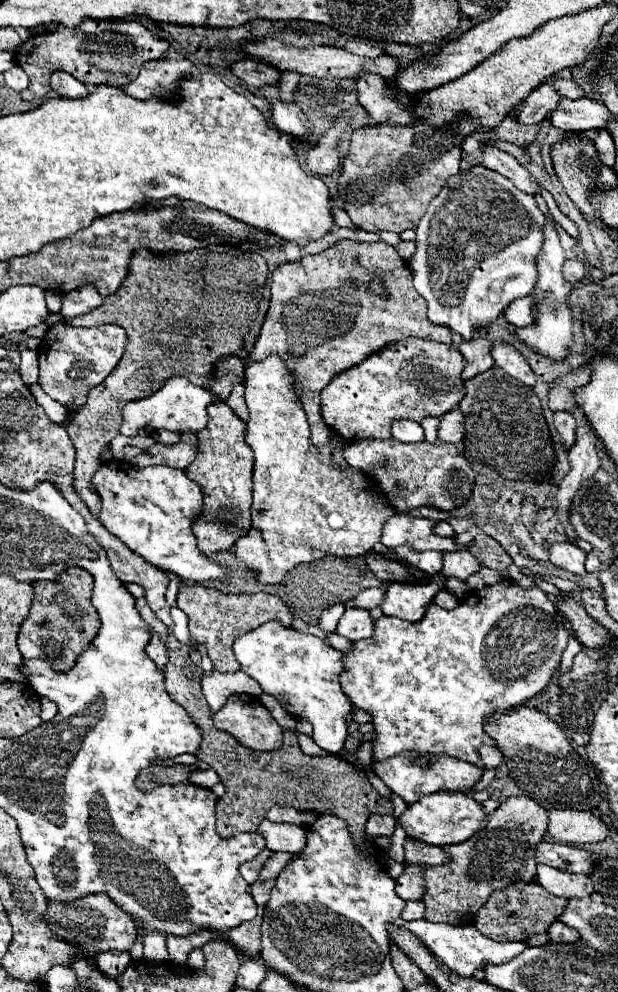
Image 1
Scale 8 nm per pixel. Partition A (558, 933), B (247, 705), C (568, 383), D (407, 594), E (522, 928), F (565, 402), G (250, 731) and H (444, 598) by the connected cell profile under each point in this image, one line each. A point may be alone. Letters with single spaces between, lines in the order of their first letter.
A
B G
C F
D
E
H

